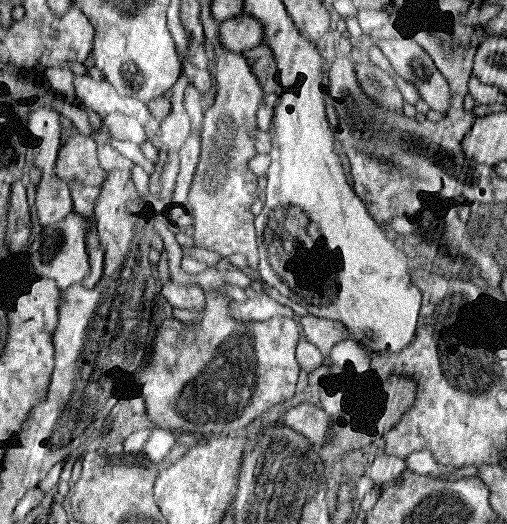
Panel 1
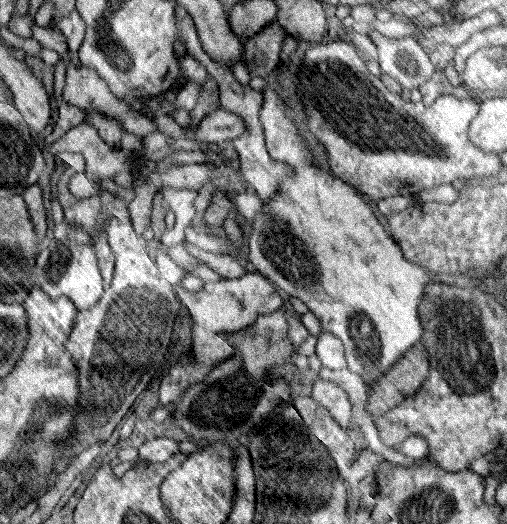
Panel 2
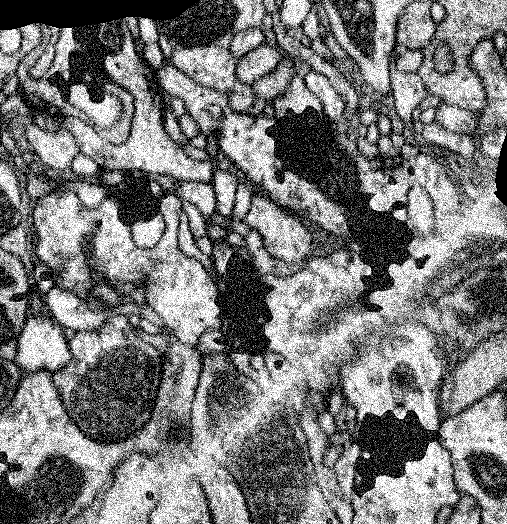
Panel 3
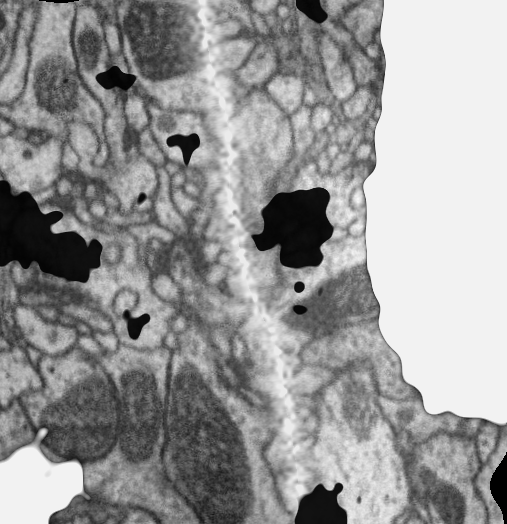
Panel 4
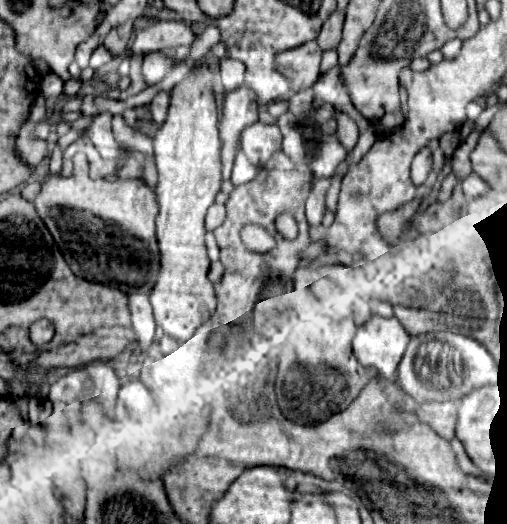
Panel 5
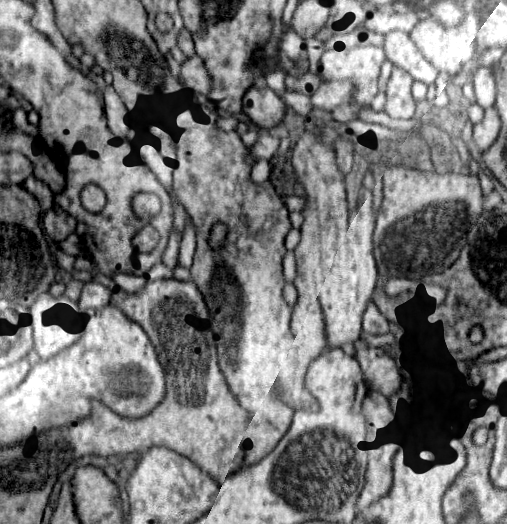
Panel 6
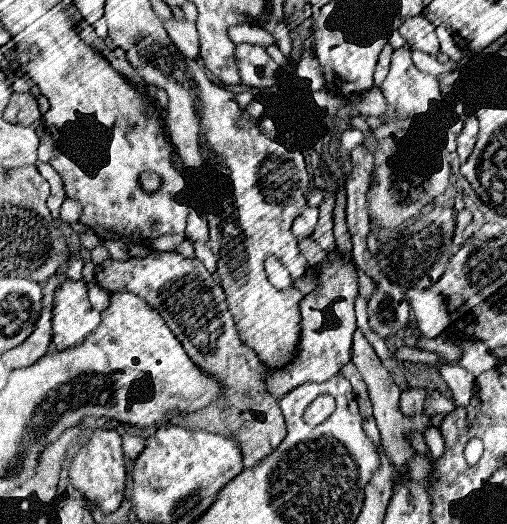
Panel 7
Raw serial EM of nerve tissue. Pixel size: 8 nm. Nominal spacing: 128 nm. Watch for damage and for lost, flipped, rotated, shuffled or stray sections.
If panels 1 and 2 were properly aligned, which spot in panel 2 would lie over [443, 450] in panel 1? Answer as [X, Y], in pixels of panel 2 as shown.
[434, 440]

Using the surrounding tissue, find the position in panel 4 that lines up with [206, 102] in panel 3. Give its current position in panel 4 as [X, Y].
[176, 123]

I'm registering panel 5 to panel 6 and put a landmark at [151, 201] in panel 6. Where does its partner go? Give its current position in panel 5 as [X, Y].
[354, 189]

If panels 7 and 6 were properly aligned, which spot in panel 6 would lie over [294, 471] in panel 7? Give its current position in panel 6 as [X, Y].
[301, 456]

